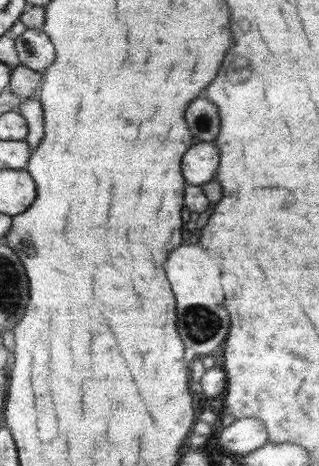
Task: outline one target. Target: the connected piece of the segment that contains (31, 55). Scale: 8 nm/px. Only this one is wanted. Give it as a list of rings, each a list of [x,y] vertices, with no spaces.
[[[29,28],[16,38],[21,63],[35,71],[47,71],[57,61],[57,49],[43,28]]]

